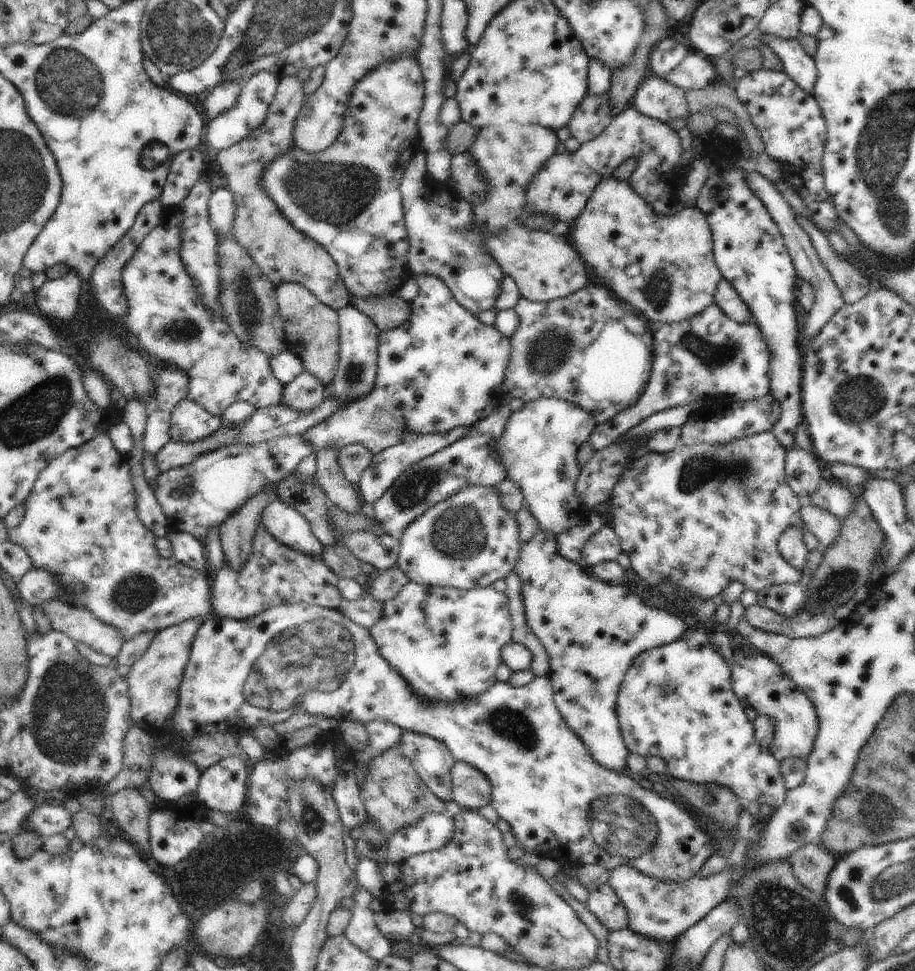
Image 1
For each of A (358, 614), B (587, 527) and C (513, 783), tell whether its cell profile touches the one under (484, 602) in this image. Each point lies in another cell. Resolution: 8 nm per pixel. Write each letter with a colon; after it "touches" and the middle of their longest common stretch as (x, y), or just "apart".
A: touches (379, 616)
B: apart
C: touches (408, 683)

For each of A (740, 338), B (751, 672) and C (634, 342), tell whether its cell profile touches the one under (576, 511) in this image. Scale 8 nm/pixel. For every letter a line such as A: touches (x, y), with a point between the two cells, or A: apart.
A: touches (592, 430)
B: apart
C: touches (567, 401)

